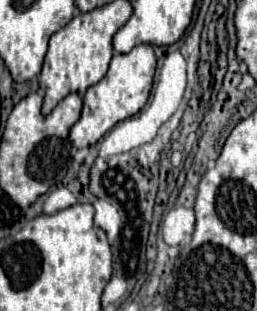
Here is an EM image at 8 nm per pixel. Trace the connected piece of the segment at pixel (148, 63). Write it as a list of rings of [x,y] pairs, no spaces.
[[[139,44],[129,54],[115,54],[105,78],[85,92],[83,114],[69,132],[73,146],[75,148],[93,146],[103,138],[103,134],[107,134],[107,130],[111,130],[111,126],[115,126],[123,118],[131,118],[131,114],[137,114],[147,104],[153,86],[153,76],[155,76],[155,54],[149,44]]]

